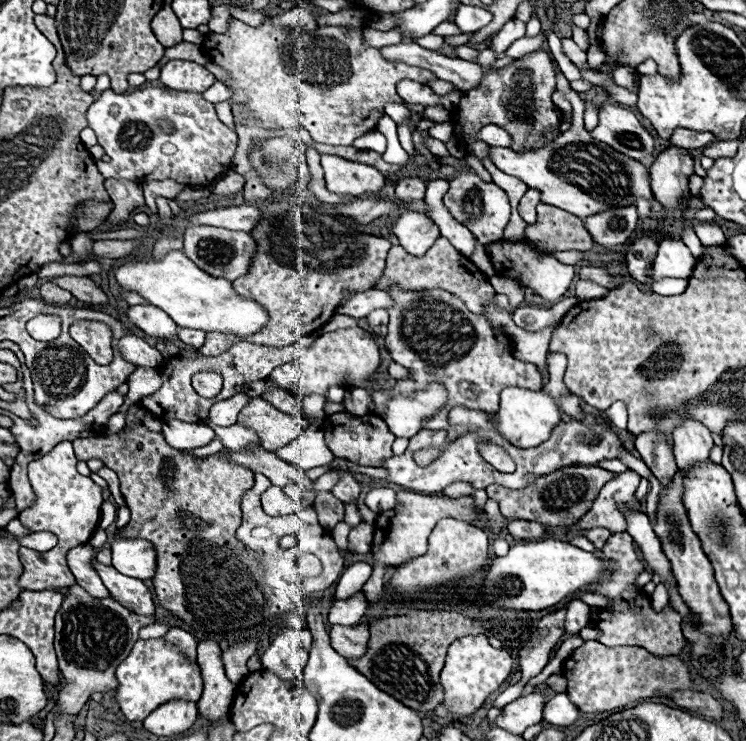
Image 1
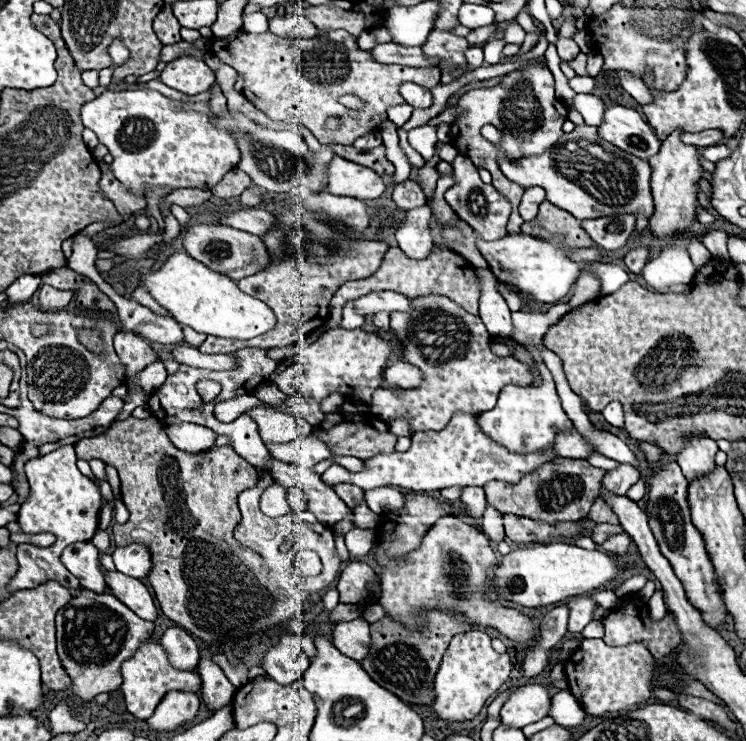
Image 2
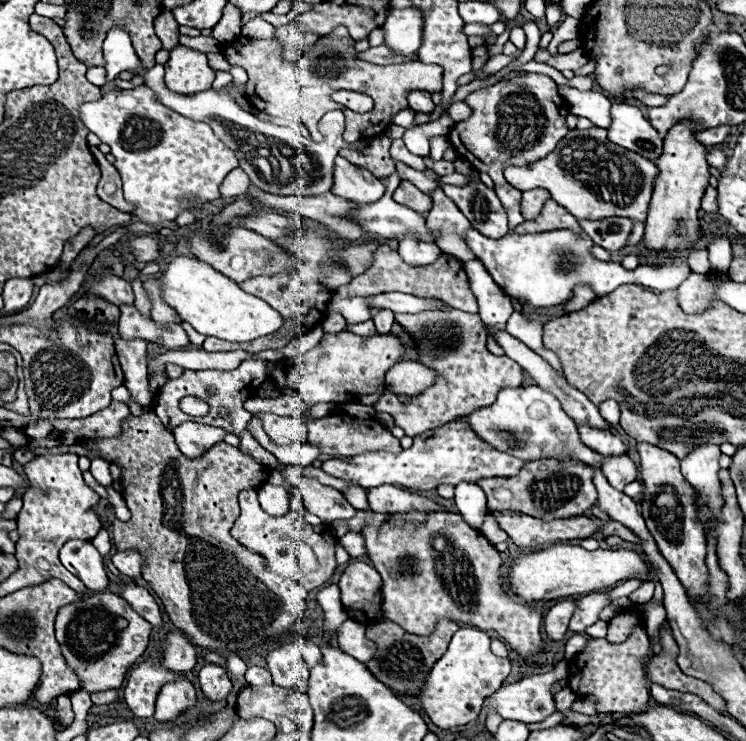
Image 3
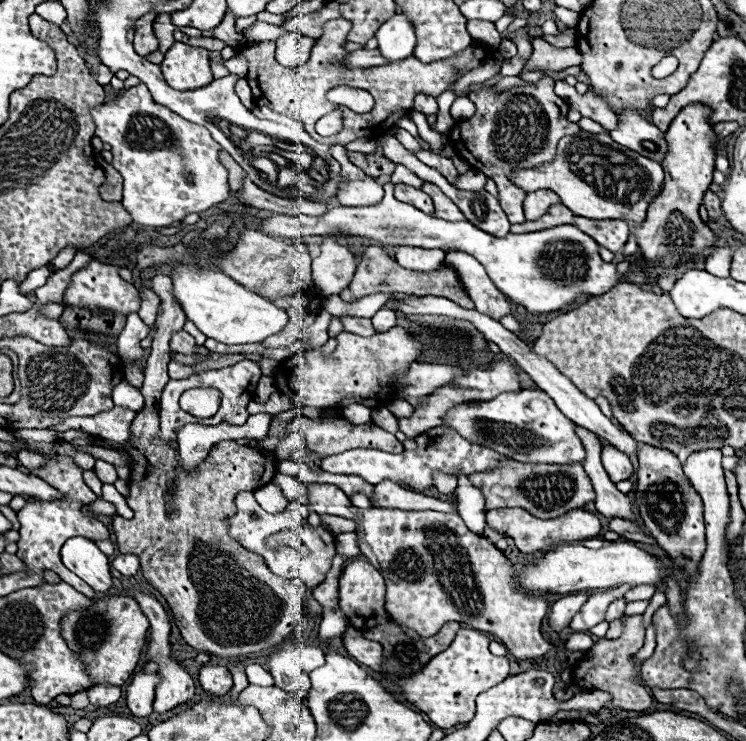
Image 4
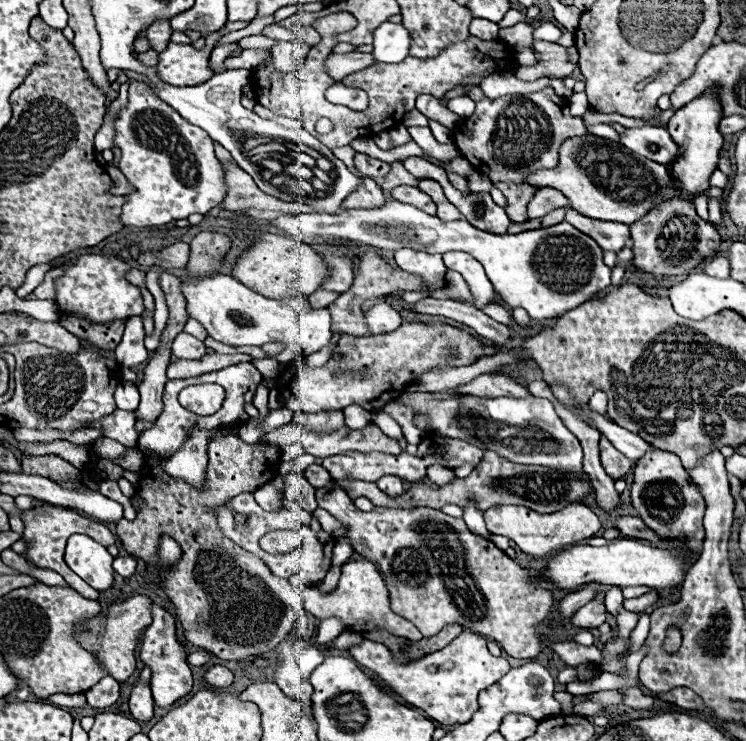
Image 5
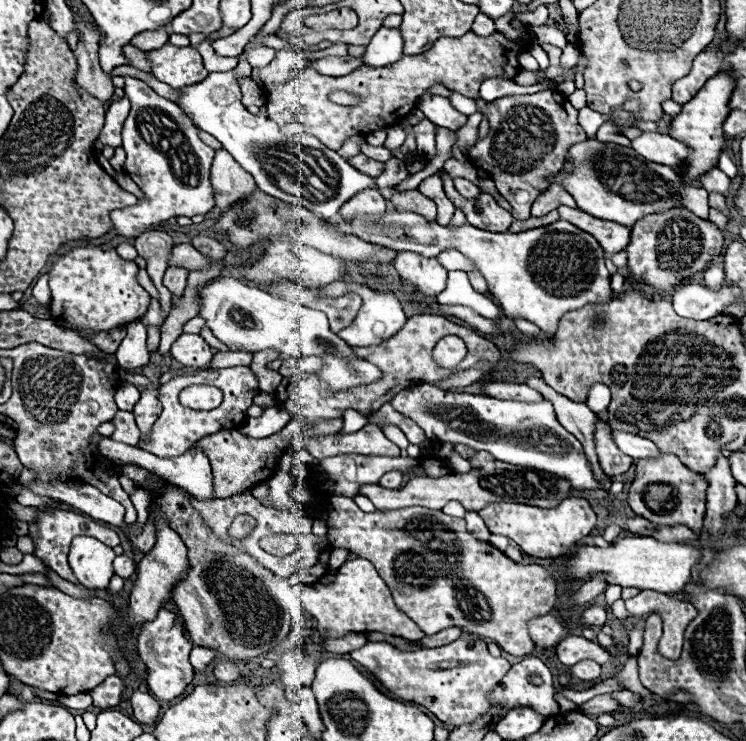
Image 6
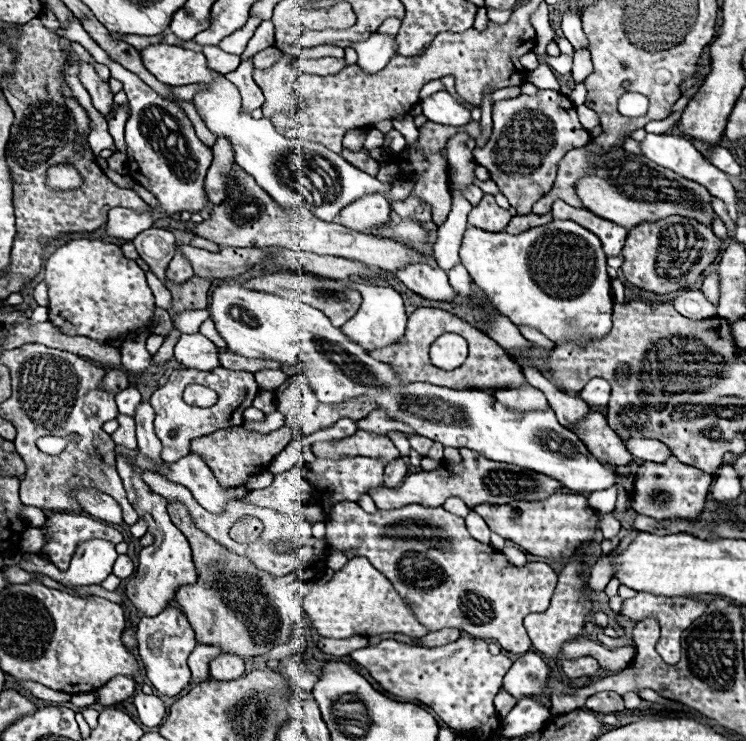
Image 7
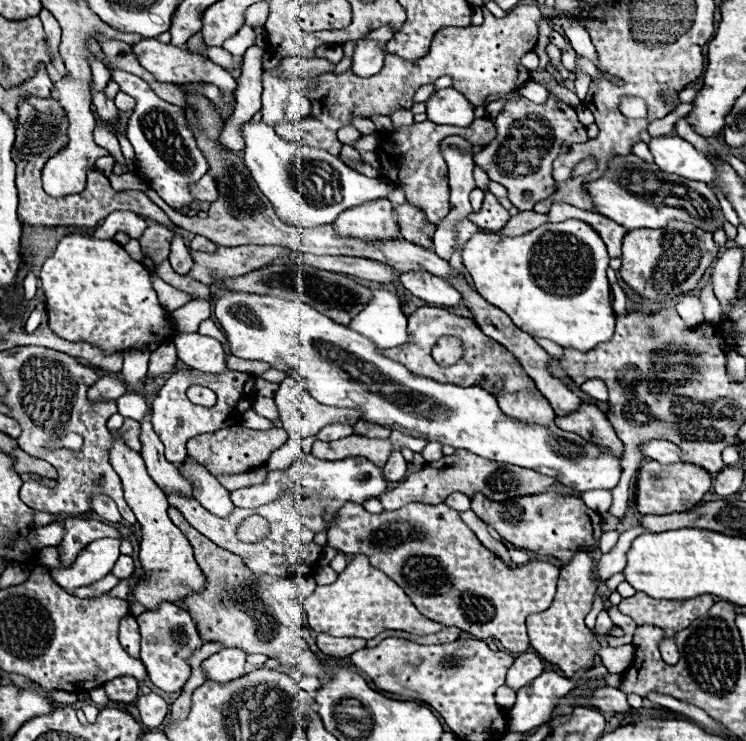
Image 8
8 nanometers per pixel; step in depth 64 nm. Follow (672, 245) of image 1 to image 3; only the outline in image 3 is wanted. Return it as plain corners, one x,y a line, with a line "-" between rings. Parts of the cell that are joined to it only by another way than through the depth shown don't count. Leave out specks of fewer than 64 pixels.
470,228
466,234
468,248
482,260
488,268
494,282
512,298
524,300
536,308
550,308
572,298
576,284
586,282
598,296
606,296
622,284
642,284
656,288
660,292
676,290
692,268
684,256
666,258
660,264
644,264
636,270
624,270
616,262
602,262
590,256
594,242
588,236
574,236
570,230
552,230
552,232
534,232
534,234
516,234
508,232
504,238
492,240
482,236
478,230

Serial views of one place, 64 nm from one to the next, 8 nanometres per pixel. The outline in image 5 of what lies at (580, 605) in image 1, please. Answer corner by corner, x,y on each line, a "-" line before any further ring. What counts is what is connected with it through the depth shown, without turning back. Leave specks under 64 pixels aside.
590,600
586,606
582,606
574,616
572,616
572,624
578,628
598,628
600,624
606,622
606,606
604,600

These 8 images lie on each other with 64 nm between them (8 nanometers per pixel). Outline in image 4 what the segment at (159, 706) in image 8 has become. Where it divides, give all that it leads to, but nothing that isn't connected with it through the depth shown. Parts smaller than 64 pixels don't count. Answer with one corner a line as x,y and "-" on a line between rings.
140,670
138,674
134,674
126,690
126,702
134,716
146,718
152,714
152,702
154,702
154,692
158,682
160,682
160,674
156,672

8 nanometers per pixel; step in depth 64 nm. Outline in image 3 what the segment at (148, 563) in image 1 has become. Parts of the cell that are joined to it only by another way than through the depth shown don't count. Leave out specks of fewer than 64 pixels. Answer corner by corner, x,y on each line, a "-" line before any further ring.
122,550
112,556
114,566
120,570
120,574
138,578
142,576
142,566
144,566
144,556
138,550

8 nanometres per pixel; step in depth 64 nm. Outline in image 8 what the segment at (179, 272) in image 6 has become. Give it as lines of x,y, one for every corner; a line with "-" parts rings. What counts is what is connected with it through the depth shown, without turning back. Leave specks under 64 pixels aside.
174,236
172,250
170,250
170,264
176,274
186,276
192,270
192,256
188,254
188,248
184,246
184,240
180,236

